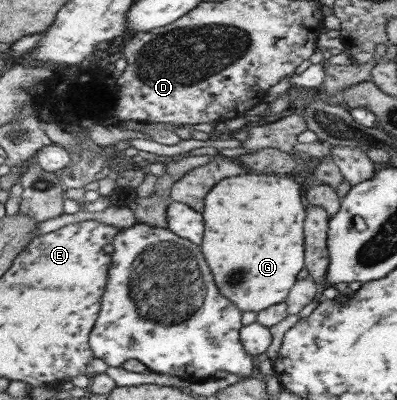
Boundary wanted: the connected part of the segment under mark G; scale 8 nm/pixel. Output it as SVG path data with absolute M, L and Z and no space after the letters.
M249 172L223 179L213 187L205 204L205 244L203 252L213 268L213 278L221 294L232 300L242 312L258 314L267 307L285 301L292 291L299 272L306 268L305 216L307 207L301 200L301 184L287 175Z

